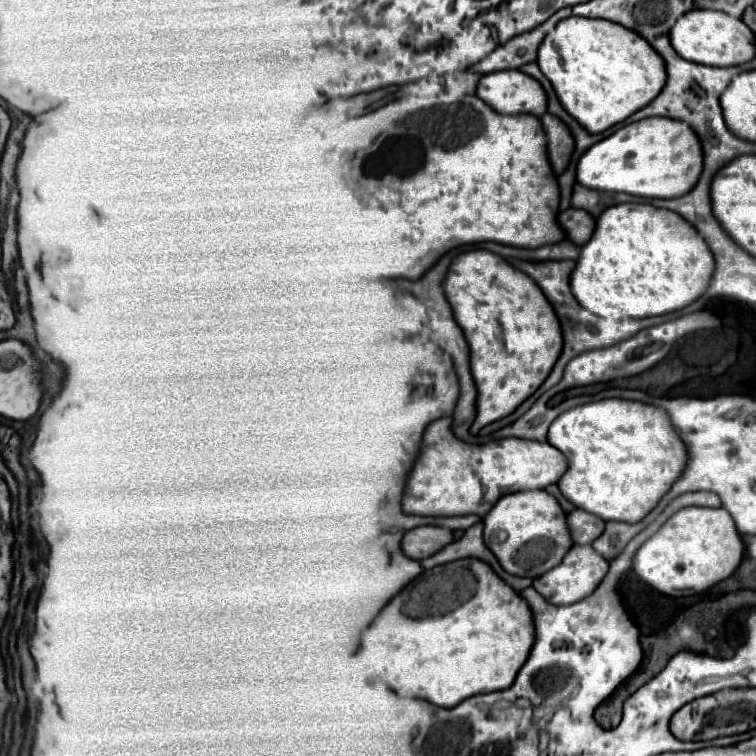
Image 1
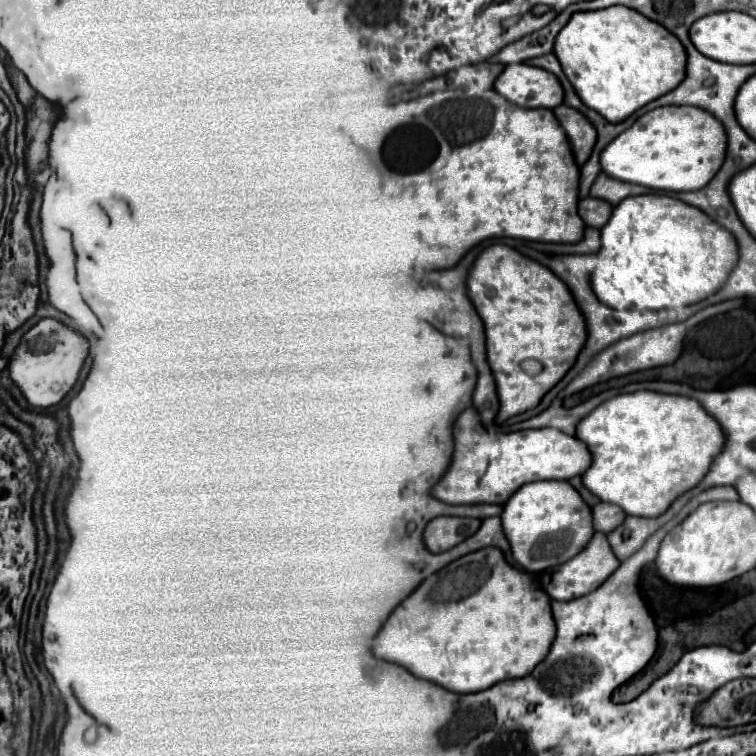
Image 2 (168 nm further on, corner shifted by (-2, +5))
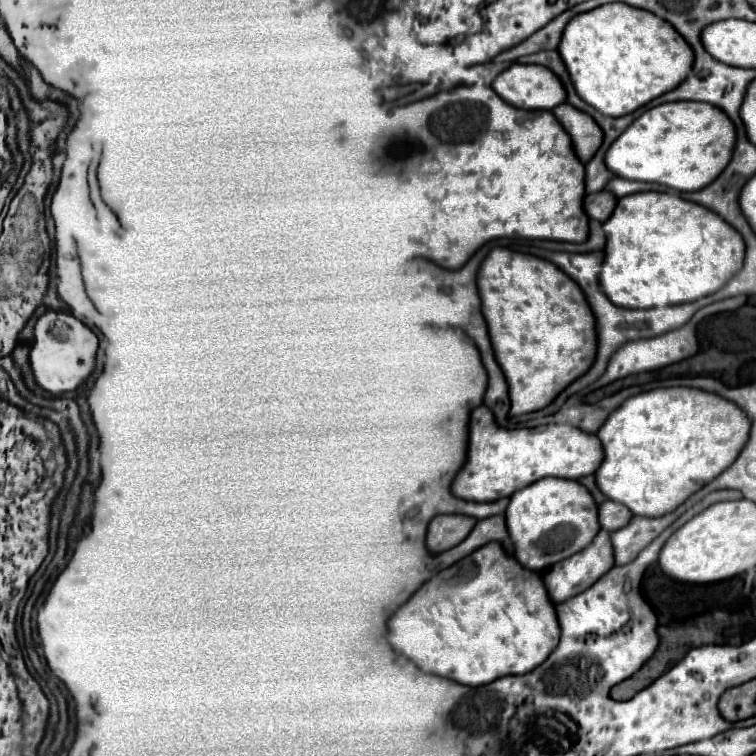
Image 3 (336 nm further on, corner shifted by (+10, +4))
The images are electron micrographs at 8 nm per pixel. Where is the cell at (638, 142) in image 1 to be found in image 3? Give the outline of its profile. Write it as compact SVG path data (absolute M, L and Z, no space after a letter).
M674 101L674 103L662 103L648 111L644 111L608 149L606 153L606 167L624 179L632 181L648 181L648 183L660 183L666 187L672 187L676 191L696 191L712 183L724 167L732 159L732 151L736 145L736 127L730 121L730 117L716 109L710 103L702 101Z

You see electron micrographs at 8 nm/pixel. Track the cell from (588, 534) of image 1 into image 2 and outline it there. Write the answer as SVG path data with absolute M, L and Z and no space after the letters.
M606 502L592 506L592 524L596 532L604 532L604 534L612 532L616 526L620 526L620 522L624 522L624 518L626 514L618 506L608 506Z

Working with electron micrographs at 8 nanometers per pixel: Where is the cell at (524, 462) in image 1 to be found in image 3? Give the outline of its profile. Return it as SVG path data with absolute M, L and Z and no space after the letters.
M480 405L472 411L470 417L470 445L468 445L468 461L456 475L452 483L452 493L460 499L468 501L498 501L502 497L510 497L522 487L542 479L542 477L564 477L564 479L580 479L592 475L596 467L600 467L604 459L602 443L596 435L584 433L572 425L540 425L534 429L502 429L496 425L492 411L486 405Z

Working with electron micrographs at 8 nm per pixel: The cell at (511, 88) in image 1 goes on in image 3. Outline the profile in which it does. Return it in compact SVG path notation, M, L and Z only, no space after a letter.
M514 63L494 79L492 89L520 109L554 109L566 101L564 85L542 65Z

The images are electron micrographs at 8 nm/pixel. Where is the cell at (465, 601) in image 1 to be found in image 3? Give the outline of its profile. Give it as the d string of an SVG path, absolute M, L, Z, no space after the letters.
M488 543L472 555L426 581L388 621L388 643L412 659L422 671L478 687L506 675L524 675L542 665L556 649L560 625L544 579L538 571L522 567L500 543Z

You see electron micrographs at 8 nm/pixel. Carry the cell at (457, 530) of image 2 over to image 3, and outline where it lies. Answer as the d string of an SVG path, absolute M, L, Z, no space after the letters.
M438 515L428 525L426 545L432 553L440 553L456 547L468 537L468 531L476 525L476 517L468 515Z

